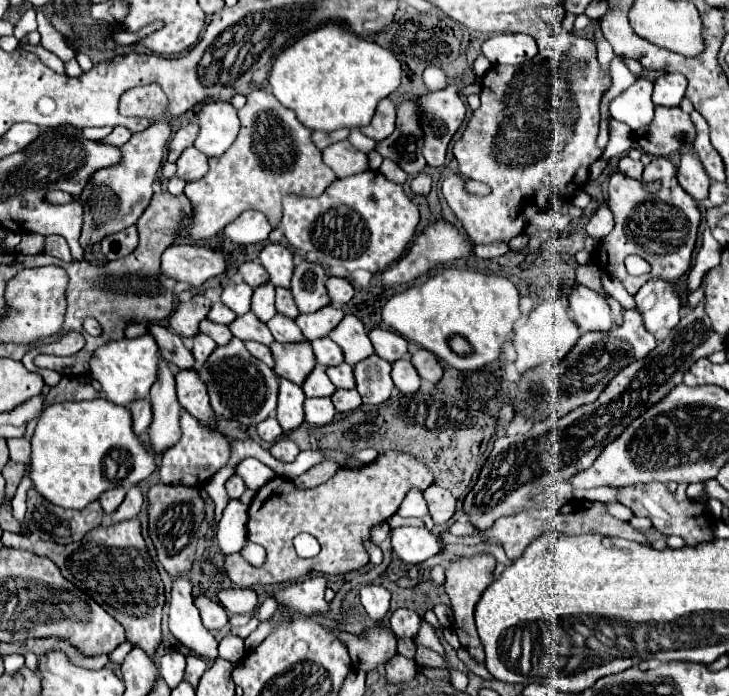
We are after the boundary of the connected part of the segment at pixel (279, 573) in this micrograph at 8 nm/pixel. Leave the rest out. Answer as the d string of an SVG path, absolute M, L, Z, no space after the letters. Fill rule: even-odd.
M387 451L385 455L379 457L379 461L373 461L369 465L361 467L361 469L339 469L329 481L325 481L323 485L319 485L315 489L299 489L299 487L293 485L291 479L275 477L255 493L255 497L249 505L247 537L253 543L259 543L259 545L265 547L265 551L267 551L265 565L261 569L255 569L241 555L235 553L225 558L224 571L233 583L237 583L241 587L251 587L255 583L297 581L311 571L325 573L325 575L335 575L335 573L347 573L347 571L359 569L359 567L367 565L367 561L369 561L369 555L363 549L363 539L369 539L369 529L375 523L387 521L399 509L399 505L401 505L405 493L409 491L409 487L419 487L423 491L429 485L433 485L431 471L423 463L415 461L413 457L409 457L405 453L397 453L397 451ZM297 533L311 533L313 537L317 537L317 541L321 543L321 553L315 559L297 557L297 553L293 549L293 537Z

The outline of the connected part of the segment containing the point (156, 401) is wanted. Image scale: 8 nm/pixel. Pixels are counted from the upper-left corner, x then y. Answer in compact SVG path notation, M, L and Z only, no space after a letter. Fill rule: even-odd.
M165 361L159 363L159 377L151 387L153 421L149 425L149 441L155 455L165 453L181 439L179 429L179 401L175 395L175 377L167 369Z

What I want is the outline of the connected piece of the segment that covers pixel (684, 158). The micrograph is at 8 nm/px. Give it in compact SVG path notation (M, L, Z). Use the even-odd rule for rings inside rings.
M691 147L681 155L677 179L679 179L679 185L681 185L697 203L707 201L711 181L709 181L705 169L701 169L701 163L697 161L697 157L695 157L695 153L693 153Z

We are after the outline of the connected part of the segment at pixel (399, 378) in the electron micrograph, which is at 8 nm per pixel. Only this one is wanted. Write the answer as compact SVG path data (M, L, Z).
M407 355L393 363L391 379L393 379L395 387L397 387L401 393L405 393L405 395L415 393L415 391L419 389L419 375L417 375L417 371L413 369L413 365L411 365L411 361L409 361Z

